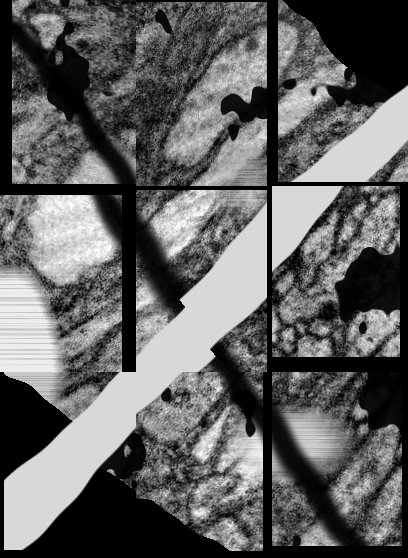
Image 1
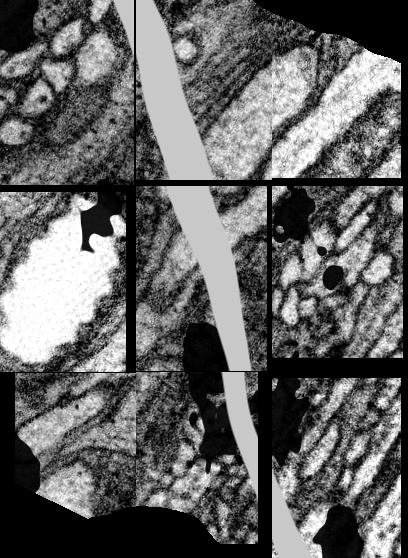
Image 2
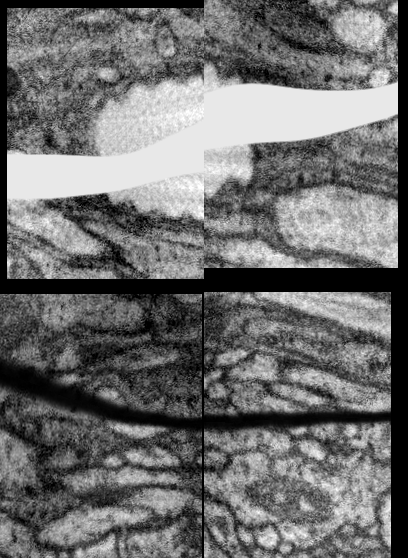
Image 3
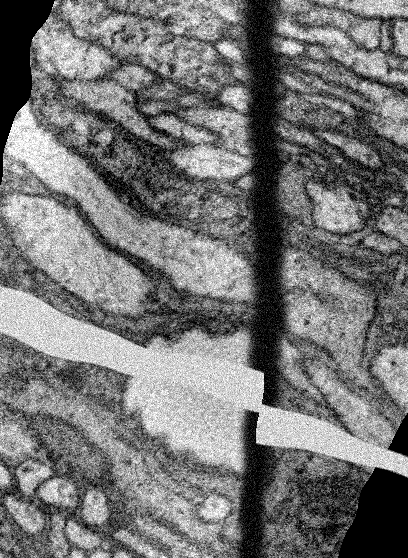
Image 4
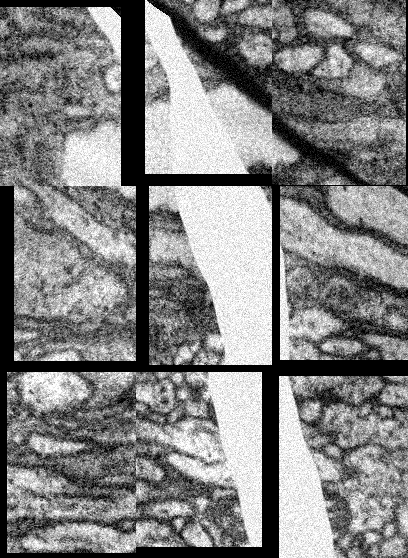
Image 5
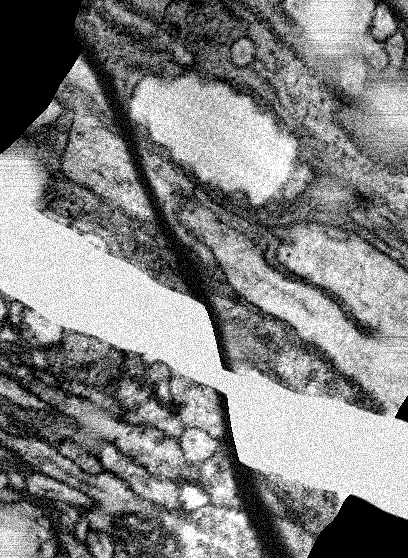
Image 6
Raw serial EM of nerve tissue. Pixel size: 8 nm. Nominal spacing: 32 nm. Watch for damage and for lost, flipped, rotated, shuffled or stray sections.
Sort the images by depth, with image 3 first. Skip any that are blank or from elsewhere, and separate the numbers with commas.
3, 2, 6, 4, 5, 1

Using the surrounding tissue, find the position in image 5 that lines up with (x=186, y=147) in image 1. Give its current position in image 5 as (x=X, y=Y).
(x=346, y=196)

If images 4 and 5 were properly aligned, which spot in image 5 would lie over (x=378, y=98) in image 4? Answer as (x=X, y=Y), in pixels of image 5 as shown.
(x=55, y=504)

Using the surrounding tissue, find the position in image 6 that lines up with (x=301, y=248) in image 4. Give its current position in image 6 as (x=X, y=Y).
(x=122, y=220)

